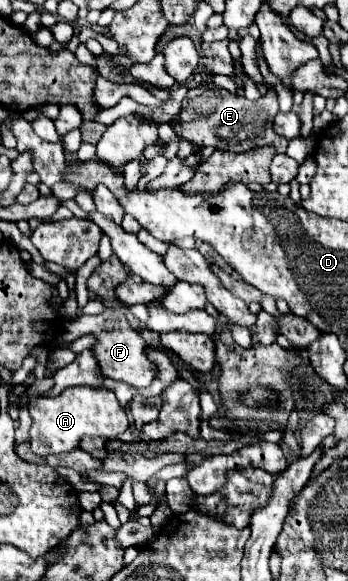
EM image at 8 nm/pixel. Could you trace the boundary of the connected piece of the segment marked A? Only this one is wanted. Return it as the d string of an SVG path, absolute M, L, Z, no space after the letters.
M70 387L56 397L40 397L38 401L30 401L28 411L34 421L30 427L30 447L42 457L44 449L58 449L58 453L78 449L84 435L114 439L130 425L116 395L104 387Z

